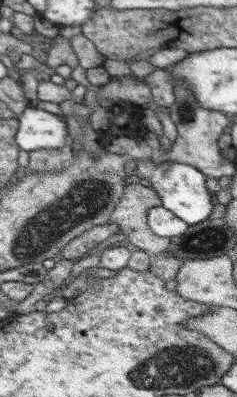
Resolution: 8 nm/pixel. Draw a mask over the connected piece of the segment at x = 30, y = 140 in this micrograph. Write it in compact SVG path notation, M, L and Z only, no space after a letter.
M25 109L19 116L17 142L27 152L37 149L60 149L68 145L67 123L55 113L43 109Z

